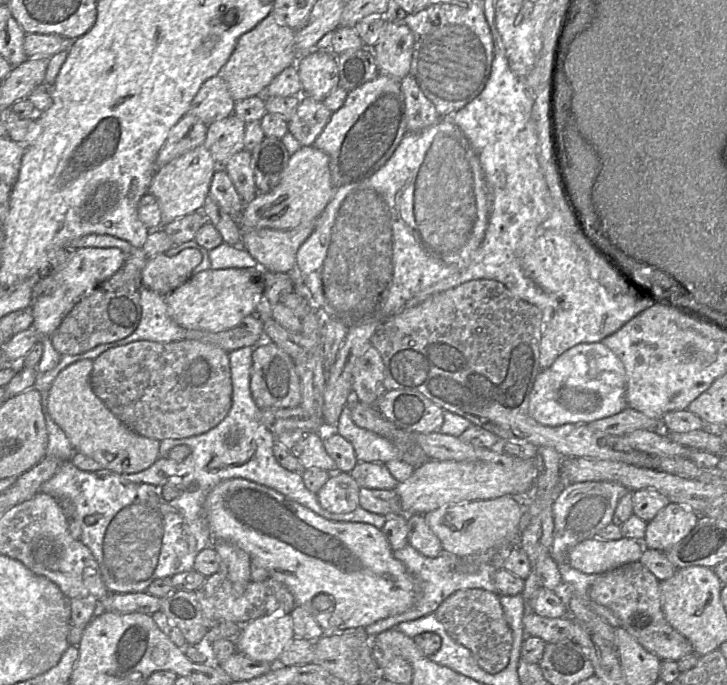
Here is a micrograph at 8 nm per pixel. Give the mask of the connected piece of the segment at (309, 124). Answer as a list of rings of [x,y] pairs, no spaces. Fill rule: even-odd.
[[[302,95],[293,116],[288,121],[288,130],[302,147],[313,147],[332,114],[323,101]]]

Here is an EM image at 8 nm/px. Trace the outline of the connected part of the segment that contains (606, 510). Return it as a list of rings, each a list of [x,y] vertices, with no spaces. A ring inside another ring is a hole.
[[[613,481],[578,482],[562,488],[553,503],[554,531],[550,555],[557,564],[562,582],[613,628],[621,627],[619,620],[608,608],[589,598],[589,589],[599,575],[585,574],[572,568],[568,563],[568,554],[574,546],[586,539],[596,538],[600,530],[612,523],[617,504],[628,491],[626,487]]]

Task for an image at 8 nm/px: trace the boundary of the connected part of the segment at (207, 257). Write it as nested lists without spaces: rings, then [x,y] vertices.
[[[191,240],[173,246],[171,249],[165,252],[168,257],[173,257],[185,249],[197,249],[201,252],[202,261],[192,271],[192,276],[209,270],[209,269],[227,269],[227,268],[257,268],[259,267],[257,261],[249,254],[249,252],[241,245],[235,246],[222,242],[218,247],[207,251],[203,247],[199,246],[195,240]]]

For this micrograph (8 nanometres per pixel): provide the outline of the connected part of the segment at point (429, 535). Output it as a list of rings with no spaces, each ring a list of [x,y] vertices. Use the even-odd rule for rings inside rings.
[[[410,514],[406,516],[408,544],[429,558],[436,558],[442,554],[444,552],[442,544],[428,526],[425,516],[422,514]]]

